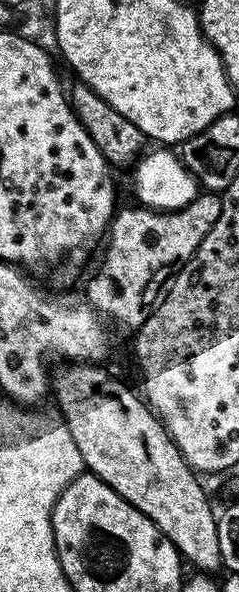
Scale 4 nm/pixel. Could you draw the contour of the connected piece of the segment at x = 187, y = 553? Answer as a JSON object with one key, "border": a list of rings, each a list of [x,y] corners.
{"border":[[[68,364],[65,370],[55,371],[54,374],[54,398],[56,394],[56,402],[60,405],[58,409],[59,417],[64,419],[64,426],[70,428],[70,436],[74,436],[74,444],[78,444],[78,452],[82,452],[82,460],[85,467],[97,478],[101,478],[103,482],[110,488],[114,488],[114,492],[118,492],[118,496],[122,496],[131,506],[138,508],[138,512],[146,515],[156,527],[174,544],[176,551],[180,553],[181,559],[185,563],[193,562],[195,569],[200,572],[216,572],[222,566],[222,548],[218,548],[218,528],[216,527],[217,511],[212,511],[212,506],[208,503],[208,494],[204,491],[204,486],[199,482],[197,471],[186,464],[186,460],[182,456],[182,452],[174,444],[174,440],[169,436],[164,425],[160,423],[160,419],[152,413],[147,401],[139,393],[136,394],[124,382],[119,382],[112,374],[107,374],[100,364]]]}

